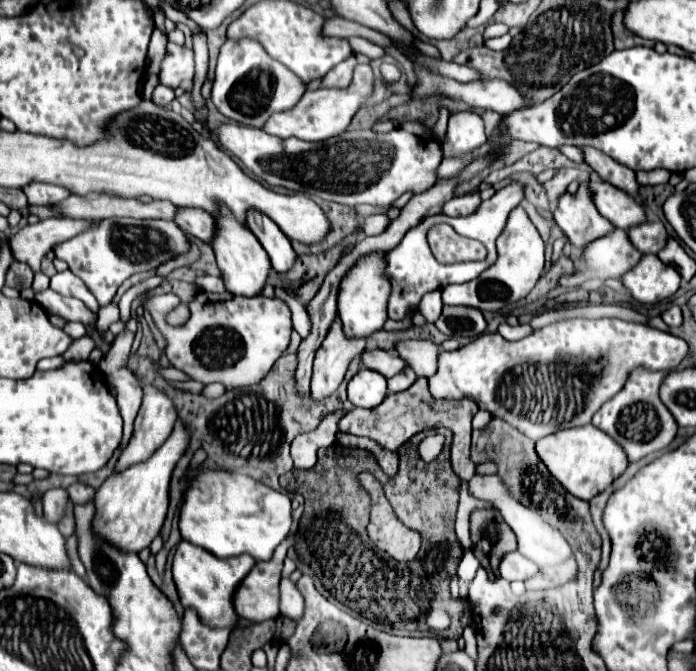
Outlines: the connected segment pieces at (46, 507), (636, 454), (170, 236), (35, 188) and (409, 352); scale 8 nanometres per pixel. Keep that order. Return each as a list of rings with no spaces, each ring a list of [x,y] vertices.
[[[52,488],[42,494],[42,510],[44,518],[50,522],[58,522],[60,516],[64,514],[64,504],[66,504],[66,490],[64,488]]]
[[[636,368],[624,388],[612,398],[608,400],[592,418],[592,424],[600,430],[604,430],[608,436],[612,436],[628,454],[630,462],[642,460],[644,456],[664,450],[678,432],[676,420],[672,418],[672,414],[668,412],[668,408],[662,404],[658,390],[660,384],[664,382],[664,378],[670,374],[670,370],[660,370],[660,372],[652,372],[652,370],[644,370],[644,368]]]
[[[110,218],[102,220],[96,230],[88,230],[60,242],[54,252],[56,258],[64,260],[72,274],[76,274],[86,288],[96,296],[100,306],[112,302],[118,286],[136,272],[146,272],[158,268],[168,258],[188,250],[186,234],[176,226],[176,222],[164,220],[136,220],[136,218]]]
[[[32,182],[32,184],[24,186],[22,190],[26,192],[30,206],[46,206],[50,202],[60,202],[70,196],[70,192],[64,190],[62,186],[42,184],[42,182]]]
[[[404,340],[396,344],[398,354],[408,362],[408,366],[416,372],[416,376],[430,378],[438,370],[438,354],[440,346],[428,340]]]

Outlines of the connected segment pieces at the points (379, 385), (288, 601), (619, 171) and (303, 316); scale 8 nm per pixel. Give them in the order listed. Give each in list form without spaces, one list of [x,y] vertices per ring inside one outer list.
[[[362,368],[348,382],[348,400],[360,408],[374,408],[386,398],[386,378],[374,370]]]
[[[290,578],[280,582],[280,612],[292,620],[300,620],[304,614],[304,598]]]
[[[584,150],[584,158],[586,162],[592,166],[594,172],[600,174],[600,178],[624,192],[628,192],[630,196],[638,198],[638,182],[636,182],[636,172],[628,170],[628,166],[620,166],[618,162],[614,162],[610,156],[606,156],[600,150]]]
[[[280,288],[276,290],[276,298],[288,302],[288,308],[290,308],[290,312],[292,312],[292,324],[294,324],[294,330],[296,330],[296,332],[302,336],[302,340],[304,340],[304,338],[310,334],[310,330],[312,330],[310,316],[308,316],[304,304],[302,304],[298,298],[290,296],[286,290],[280,290]]]

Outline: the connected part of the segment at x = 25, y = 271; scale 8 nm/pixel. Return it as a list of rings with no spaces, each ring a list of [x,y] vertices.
[[[12,262],[12,266],[8,268],[8,276],[6,276],[6,286],[16,288],[16,290],[24,290],[32,286],[32,270],[28,264],[24,262]]]

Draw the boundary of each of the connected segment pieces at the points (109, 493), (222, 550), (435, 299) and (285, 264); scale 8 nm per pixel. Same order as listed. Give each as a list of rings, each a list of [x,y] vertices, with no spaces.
[[[178,418],[168,440],[148,460],[138,462],[122,472],[114,472],[104,480],[104,484],[94,496],[96,530],[100,530],[104,538],[112,540],[114,546],[120,546],[122,550],[140,552],[142,548],[150,546],[152,538],[160,532],[168,510],[168,500],[170,500],[170,478],[176,464],[184,456],[190,438],[192,438],[192,430],[188,430],[184,420]]]
[[[204,472],[200,474],[192,486],[186,490],[184,504],[180,510],[180,532],[186,542],[192,542],[218,558],[230,558],[240,554],[250,554],[254,560],[272,558],[276,546],[288,536],[292,526],[292,506],[290,498],[282,492],[268,488],[262,482],[254,482],[254,478],[244,474],[230,472]]]
[[[441,290],[425,294],[418,306],[418,310],[424,314],[427,323],[435,323],[442,314],[442,308]]]
[[[254,210],[252,214],[248,214],[248,226],[252,226],[252,234],[260,240],[260,244],[268,252],[272,268],[280,274],[292,270],[298,256],[288,238],[284,238],[282,230],[268,216],[256,214]]]

